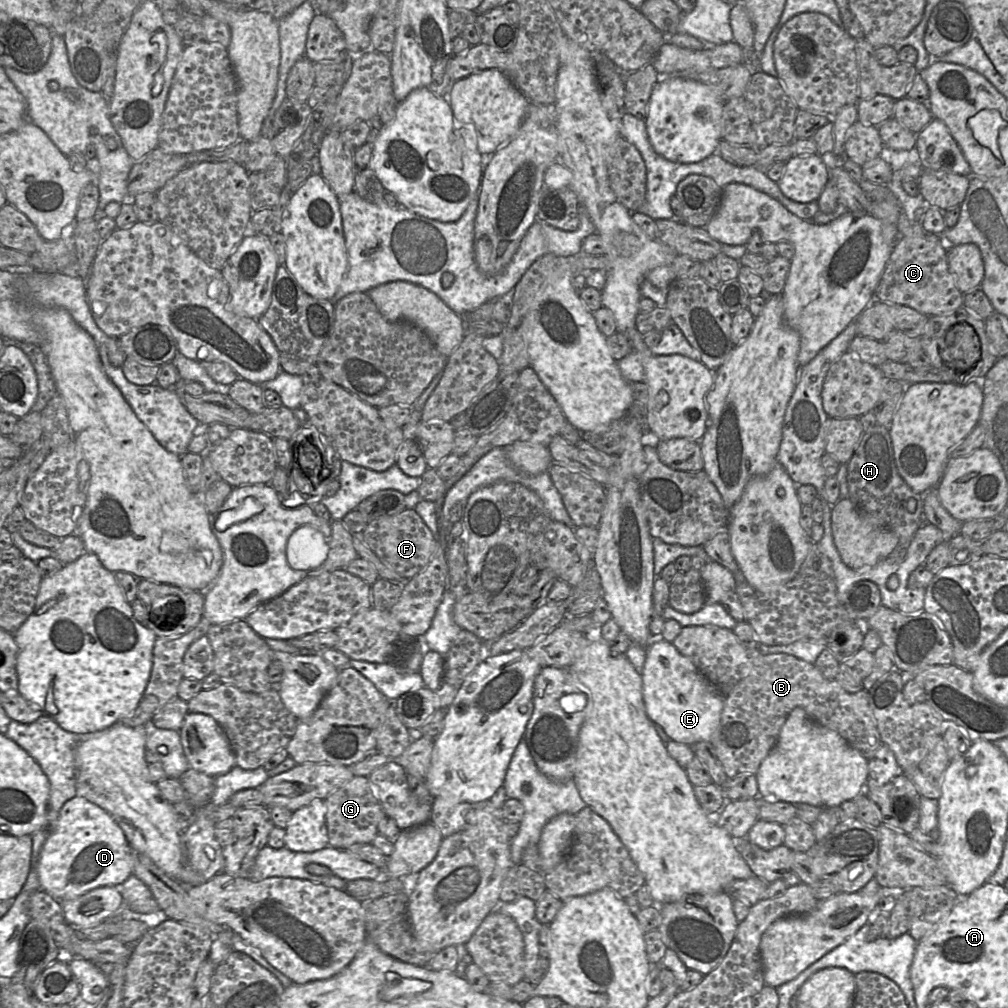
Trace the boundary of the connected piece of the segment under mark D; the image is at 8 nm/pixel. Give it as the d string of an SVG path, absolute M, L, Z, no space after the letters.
M75 796L61 808L56 824L42 847L37 872L41 889L62 902L79 897L98 887L119 887L133 874L133 867L134 850L122 828L104 809L83 797Z

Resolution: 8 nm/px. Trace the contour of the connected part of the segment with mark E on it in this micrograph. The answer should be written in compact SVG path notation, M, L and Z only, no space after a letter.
M652 636L641 673L642 695L648 718L663 728L672 741L689 746L713 740L725 694L712 685L694 663L662 636Z

